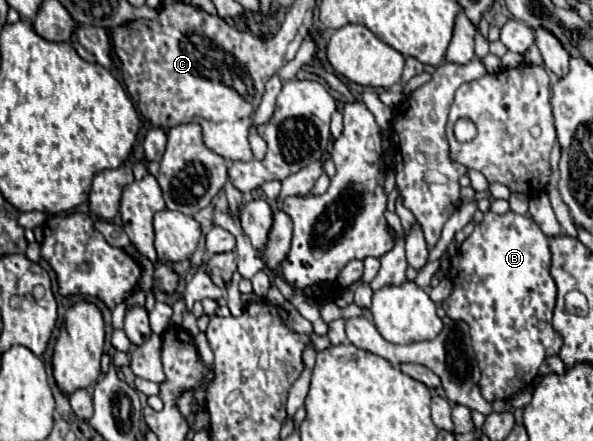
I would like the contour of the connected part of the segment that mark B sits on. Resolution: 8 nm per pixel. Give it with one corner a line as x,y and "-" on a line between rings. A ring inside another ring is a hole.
485,212
481,224
475,226
471,236
465,238
457,256
451,258
447,278
453,282
453,294
443,302
443,310
453,320
463,320
471,328
473,350
479,360
481,394
493,400
509,400
513,394
523,390
539,374
539,366
547,356
553,356
563,346
561,336
551,326
553,306
557,298
557,286
549,274
551,250
549,238
539,232
539,226
529,218
515,212
495,214

